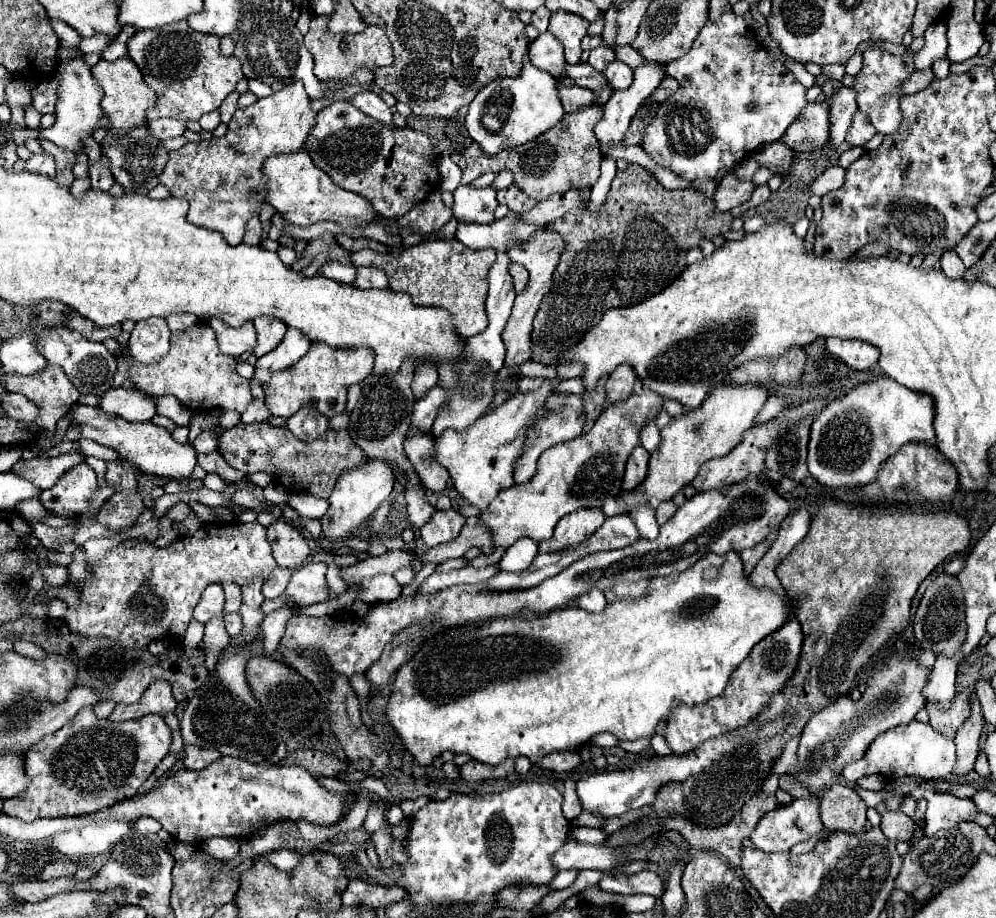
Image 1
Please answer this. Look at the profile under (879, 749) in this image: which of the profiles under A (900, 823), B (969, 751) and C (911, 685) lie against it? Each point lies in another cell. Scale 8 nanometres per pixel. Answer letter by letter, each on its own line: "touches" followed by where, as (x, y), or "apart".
A: apart
B: touches (956, 756)
C: touches (871, 742)

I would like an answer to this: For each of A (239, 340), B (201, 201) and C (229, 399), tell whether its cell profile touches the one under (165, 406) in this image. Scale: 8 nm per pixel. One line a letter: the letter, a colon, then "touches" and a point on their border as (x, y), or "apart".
A: apart
B: apart
C: touches (175, 397)

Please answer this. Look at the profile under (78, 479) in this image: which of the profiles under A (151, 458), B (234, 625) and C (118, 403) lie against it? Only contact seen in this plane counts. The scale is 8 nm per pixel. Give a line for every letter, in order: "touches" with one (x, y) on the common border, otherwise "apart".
A: apart
B: apart
C: apart

